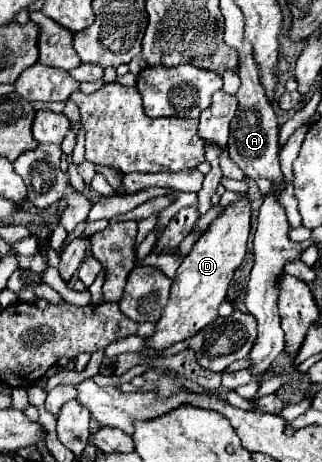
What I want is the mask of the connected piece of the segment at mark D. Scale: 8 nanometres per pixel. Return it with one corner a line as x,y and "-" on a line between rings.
241,193
237,201
227,205
223,213
205,229
197,239
191,253
183,259
181,267
171,285
171,299
157,321
157,331
149,337
149,347
165,349
189,335
201,331
207,323
217,319
217,307
225,301
227,287
233,279
235,269
241,265
247,253
247,237
251,231
251,197

